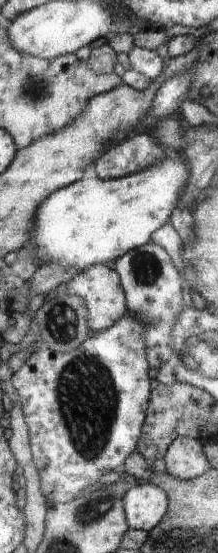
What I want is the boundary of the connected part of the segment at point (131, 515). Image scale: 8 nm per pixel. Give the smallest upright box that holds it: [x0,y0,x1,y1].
[124,482,168,530]

